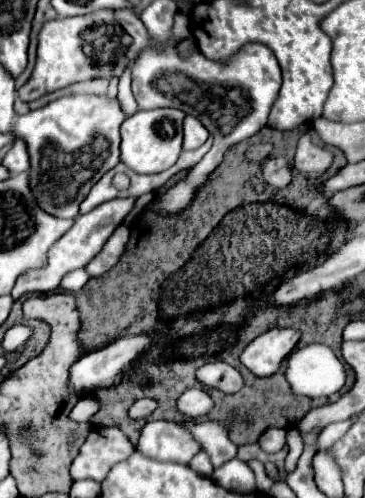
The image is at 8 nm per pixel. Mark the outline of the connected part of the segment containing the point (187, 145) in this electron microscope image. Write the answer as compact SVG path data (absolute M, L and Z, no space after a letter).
M187 116L183 120L183 150L199 148L207 140L207 136L209 136L209 132L197 118Z

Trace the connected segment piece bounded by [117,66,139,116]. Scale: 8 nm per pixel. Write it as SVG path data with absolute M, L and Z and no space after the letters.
M131 66L121 74L117 98L119 98L119 102L121 102L121 106L123 106L123 112L125 112L127 116L133 116L133 114L139 110L139 106L137 106L133 94L131 94Z

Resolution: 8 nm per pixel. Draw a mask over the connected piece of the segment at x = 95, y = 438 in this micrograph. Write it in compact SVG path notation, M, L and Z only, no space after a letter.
M93 428L91 434L87 436L85 444L81 446L77 458L75 458L73 464L71 464L71 478L73 478L73 480L93 478L93 480L101 482L101 480L109 474L109 470L111 470L115 464L127 460L127 458L133 454L133 450L135 450L135 448L133 448L131 440L129 440L119 428Z

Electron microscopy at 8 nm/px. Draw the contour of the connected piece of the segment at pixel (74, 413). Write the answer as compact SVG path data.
M89 394L89 396L79 398L75 408L71 410L71 418L77 422L87 422L97 410L99 410L99 400L97 400L97 396Z

